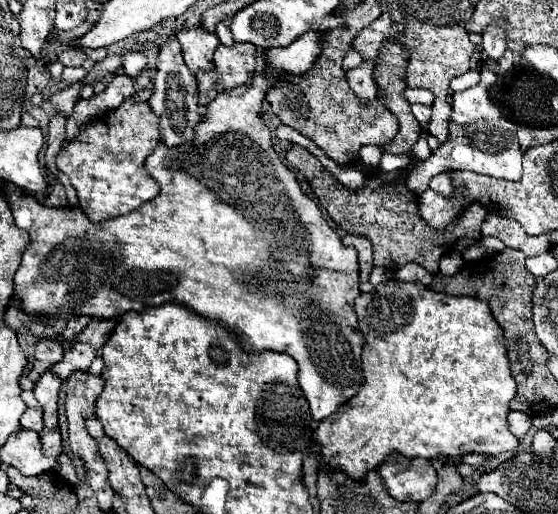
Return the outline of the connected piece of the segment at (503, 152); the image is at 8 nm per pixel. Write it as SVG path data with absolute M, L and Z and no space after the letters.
M481 75L481 83L465 89L461 93L453 93L453 115L449 123L449 135L445 143L439 143L439 147L431 153L429 159L417 161L415 167L411 167L411 173L407 177L407 185L413 193L421 193L429 189L429 179L443 171L455 171L455 169L469 169L483 175L491 175L497 179L509 179L517 181L521 177L521 149L517 143L517 125L513 121L505 119L501 111L491 103L489 99L489 85L495 83L497 75Z

